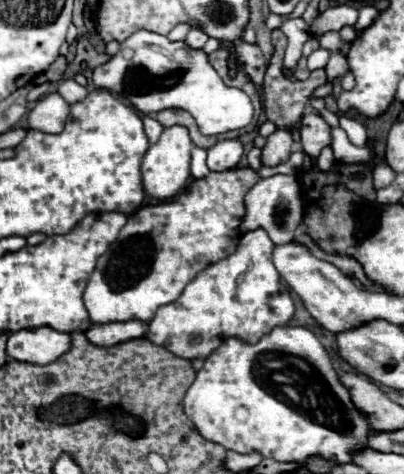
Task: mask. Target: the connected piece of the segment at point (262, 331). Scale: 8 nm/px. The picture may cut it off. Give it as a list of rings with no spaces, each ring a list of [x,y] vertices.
[[[262,228],[244,232],[232,256],[204,268],[172,304],[158,308],[154,320],[148,324],[148,332],[144,334],[144,338],[168,348],[172,354],[180,358],[206,360],[226,338],[240,338],[248,344],[256,344],[262,336],[272,332],[276,326],[288,324],[294,316],[294,302],[278,270],[272,264],[272,248],[274,242],[268,238],[268,234]]]

